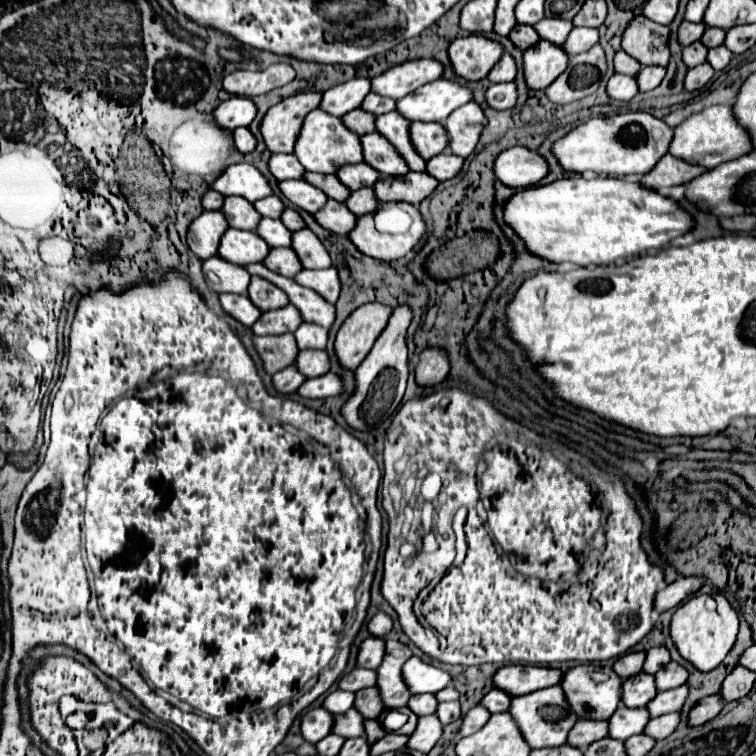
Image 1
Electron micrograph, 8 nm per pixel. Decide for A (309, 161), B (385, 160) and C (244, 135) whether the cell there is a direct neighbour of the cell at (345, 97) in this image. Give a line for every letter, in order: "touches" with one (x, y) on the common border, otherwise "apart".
A: touches (328, 113)
B: apart
C: apart

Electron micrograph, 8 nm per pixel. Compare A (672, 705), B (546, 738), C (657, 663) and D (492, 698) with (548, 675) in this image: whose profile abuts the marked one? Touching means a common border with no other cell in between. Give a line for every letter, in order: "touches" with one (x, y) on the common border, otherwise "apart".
A: apart
B: touches (536, 690)
C: apart
D: touches (502, 691)

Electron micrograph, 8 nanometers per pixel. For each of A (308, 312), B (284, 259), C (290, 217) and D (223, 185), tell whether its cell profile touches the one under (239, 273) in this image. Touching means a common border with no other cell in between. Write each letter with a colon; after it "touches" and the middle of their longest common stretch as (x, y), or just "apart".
A: touches (248, 272)
B: apart
C: apart
D: apart

